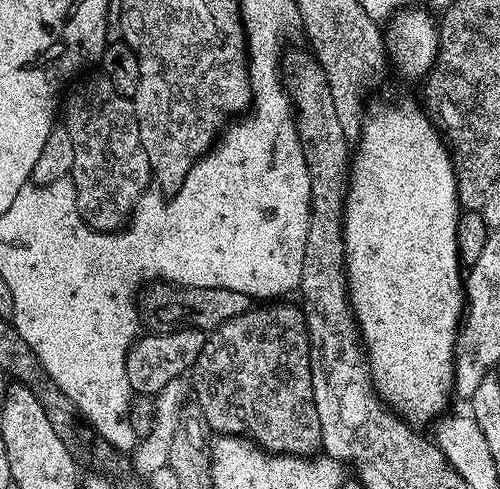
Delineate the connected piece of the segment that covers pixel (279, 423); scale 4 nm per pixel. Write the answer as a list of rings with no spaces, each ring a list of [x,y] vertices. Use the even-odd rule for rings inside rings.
[[[279,300],[274,304],[255,304],[250,310],[244,312],[241,316],[233,316],[233,320],[229,320],[225,324],[221,324],[216,330],[207,334],[205,344],[201,348],[201,356],[197,356],[193,373],[190,375],[189,382],[193,387],[193,398],[199,401],[199,410],[202,421],[206,423],[216,435],[233,434],[240,438],[250,438],[256,446],[260,446],[272,454],[292,454],[298,456],[312,455],[319,447],[321,447],[321,428],[314,421],[315,405],[313,404],[313,376],[309,368],[309,336],[307,335],[307,325],[305,324],[305,316],[302,309],[298,305],[286,306],[286,301]],[[287,416],[303,416],[304,420],[309,424],[287,424]]]

